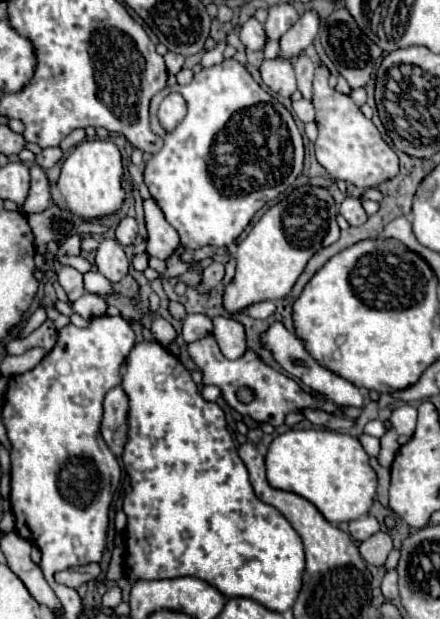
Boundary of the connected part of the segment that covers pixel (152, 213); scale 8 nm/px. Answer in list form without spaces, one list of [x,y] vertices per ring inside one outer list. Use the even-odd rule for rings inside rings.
[[[154,199],[144,201],[144,215],[146,215],[146,227],[148,227],[148,247],[146,247],[146,251],[150,253],[150,257],[170,259],[182,247],[178,233],[164,219],[164,215],[162,215],[162,211],[156,205]]]

